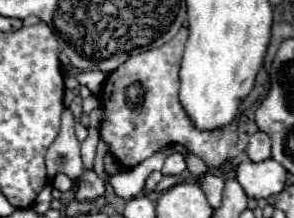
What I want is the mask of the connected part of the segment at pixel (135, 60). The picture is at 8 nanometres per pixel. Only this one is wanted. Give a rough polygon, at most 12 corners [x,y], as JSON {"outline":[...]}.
{"outline":[[188,28],[108,74],[100,136],[124,168],[170,144],[220,166],[236,124],[178,102]]}

